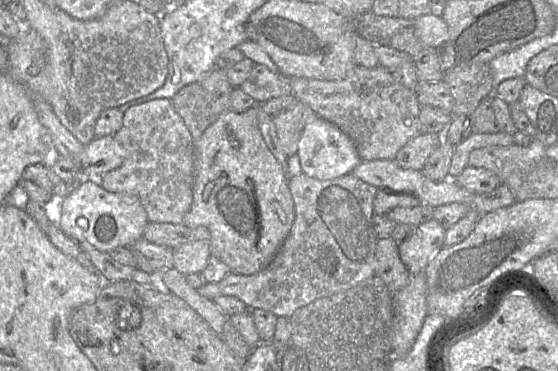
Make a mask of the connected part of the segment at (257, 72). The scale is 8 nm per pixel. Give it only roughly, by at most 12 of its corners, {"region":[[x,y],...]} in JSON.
{"region":[[254,65],[240,88],[258,104],[291,94],[290,78]]}

